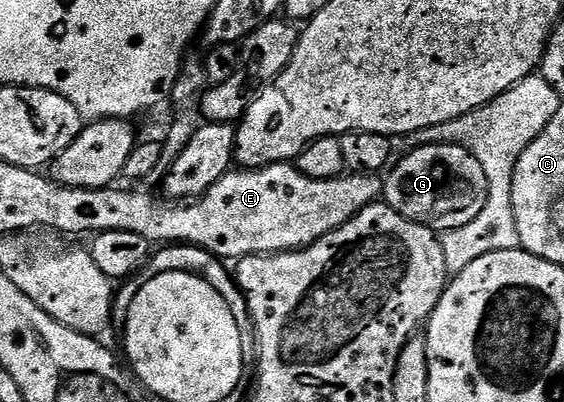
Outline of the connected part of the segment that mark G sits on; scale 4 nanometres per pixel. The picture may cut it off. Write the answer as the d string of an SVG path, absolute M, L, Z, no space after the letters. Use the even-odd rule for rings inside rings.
M436 144L421 145L418 149L411 150L401 162L398 160L388 170L389 178L386 176L383 181L383 201L395 211L399 211L399 215L420 225L426 225L431 230L458 229L471 223L471 219L475 219L475 215L483 211L483 203L487 203L489 194L487 175L483 175L483 167L479 167L479 159L475 159L472 153L464 149L462 145Z

